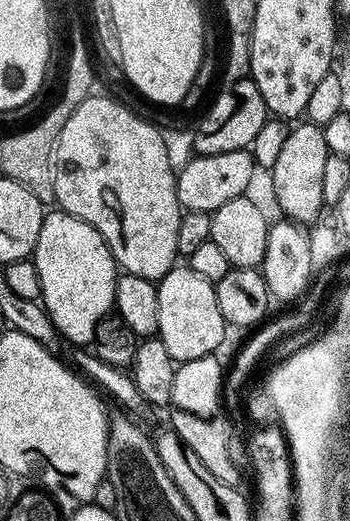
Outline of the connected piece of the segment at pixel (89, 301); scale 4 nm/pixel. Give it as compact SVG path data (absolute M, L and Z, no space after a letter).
M53 212L43 216L40 239L32 254L40 275L40 301L59 334L69 344L71 341L74 345L89 346L100 319L114 309L114 288L120 273L109 247L92 226L71 213Z

